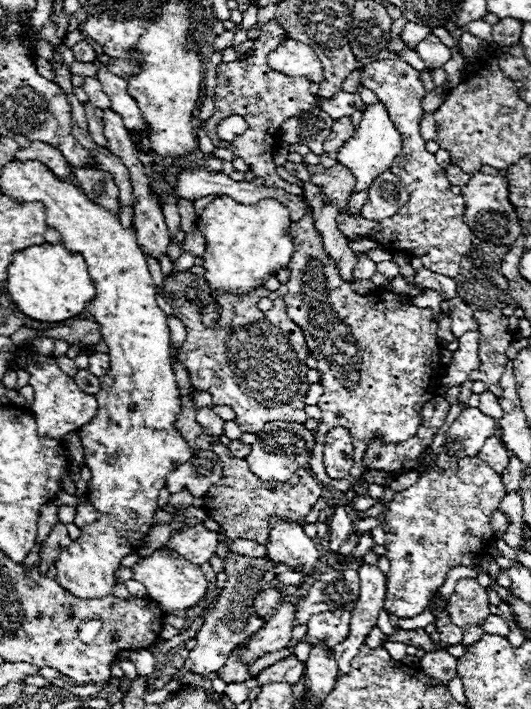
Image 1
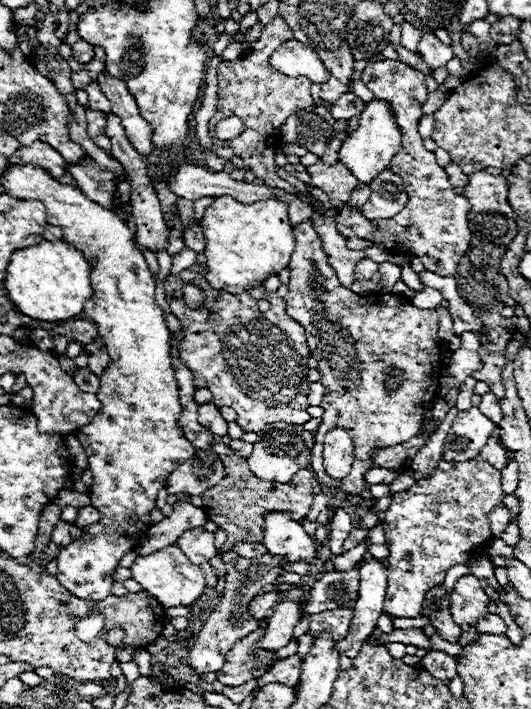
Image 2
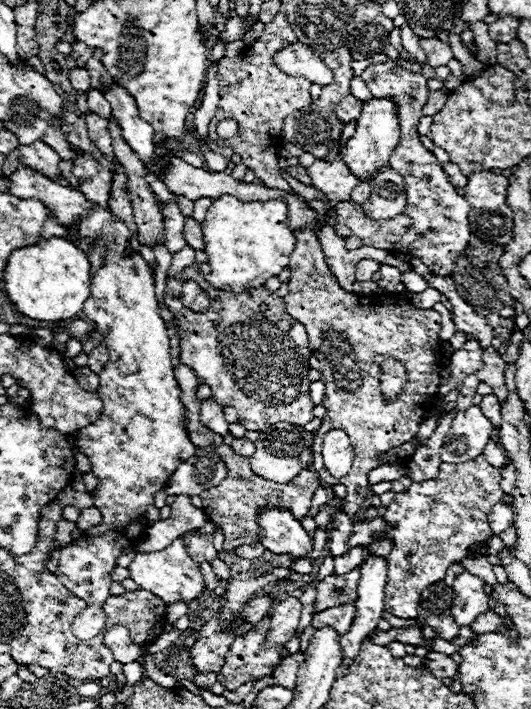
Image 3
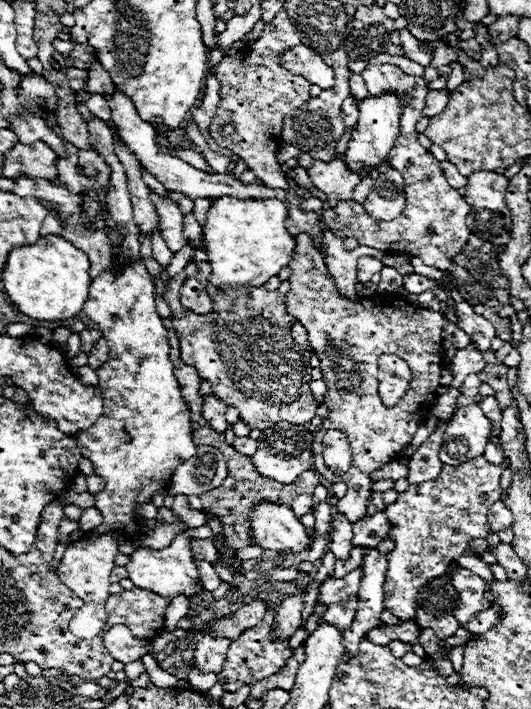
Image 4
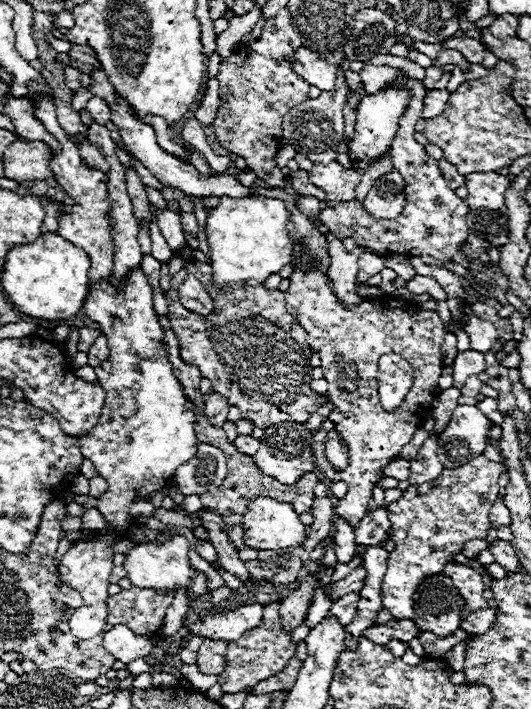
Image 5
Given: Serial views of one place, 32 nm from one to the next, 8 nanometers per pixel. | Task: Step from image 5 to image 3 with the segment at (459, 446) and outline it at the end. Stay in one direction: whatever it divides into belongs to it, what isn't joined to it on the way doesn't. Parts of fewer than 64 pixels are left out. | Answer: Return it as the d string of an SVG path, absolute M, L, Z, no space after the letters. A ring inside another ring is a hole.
M478 406L458 410L444 438L440 460L448 464L460 464L480 456L486 442L492 438L492 430L492 422L482 414Z

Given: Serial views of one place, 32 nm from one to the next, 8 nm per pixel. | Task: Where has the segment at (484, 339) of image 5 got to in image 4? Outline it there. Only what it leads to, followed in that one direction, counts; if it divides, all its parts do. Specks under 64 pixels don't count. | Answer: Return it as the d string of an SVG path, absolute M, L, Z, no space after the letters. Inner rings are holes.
M456 296L456 316L458 316L458 320L456 320L458 328L470 336L470 340L476 344L476 348L480 352L486 352L492 348L492 342L496 338L494 326L488 320L484 320L482 316L474 314L472 306L468 302L464 302L460 296Z

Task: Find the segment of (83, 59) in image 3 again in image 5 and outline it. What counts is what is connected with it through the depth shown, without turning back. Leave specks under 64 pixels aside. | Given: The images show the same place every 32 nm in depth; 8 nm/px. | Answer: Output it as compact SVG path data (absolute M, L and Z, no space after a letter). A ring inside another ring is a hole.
M72 44L72 48L68 50L68 56L70 56L70 66L84 74L92 74L96 68L100 68L100 62L98 62L94 50L88 46Z

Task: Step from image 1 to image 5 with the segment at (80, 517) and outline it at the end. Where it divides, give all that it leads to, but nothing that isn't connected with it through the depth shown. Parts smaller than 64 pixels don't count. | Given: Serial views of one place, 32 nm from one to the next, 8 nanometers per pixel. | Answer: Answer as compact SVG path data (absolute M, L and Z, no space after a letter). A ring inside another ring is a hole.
M96 508L86 510L82 514L82 520L84 520L86 530L102 530L107 525L104 516Z

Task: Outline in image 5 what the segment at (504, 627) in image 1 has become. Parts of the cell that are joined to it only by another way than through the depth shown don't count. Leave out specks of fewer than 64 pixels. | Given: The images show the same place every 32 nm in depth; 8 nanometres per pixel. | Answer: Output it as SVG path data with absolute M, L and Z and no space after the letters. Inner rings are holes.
M484 608L468 614L464 620L460 620L460 628L468 634L484 634L492 626L492 620L496 620L494 608Z

